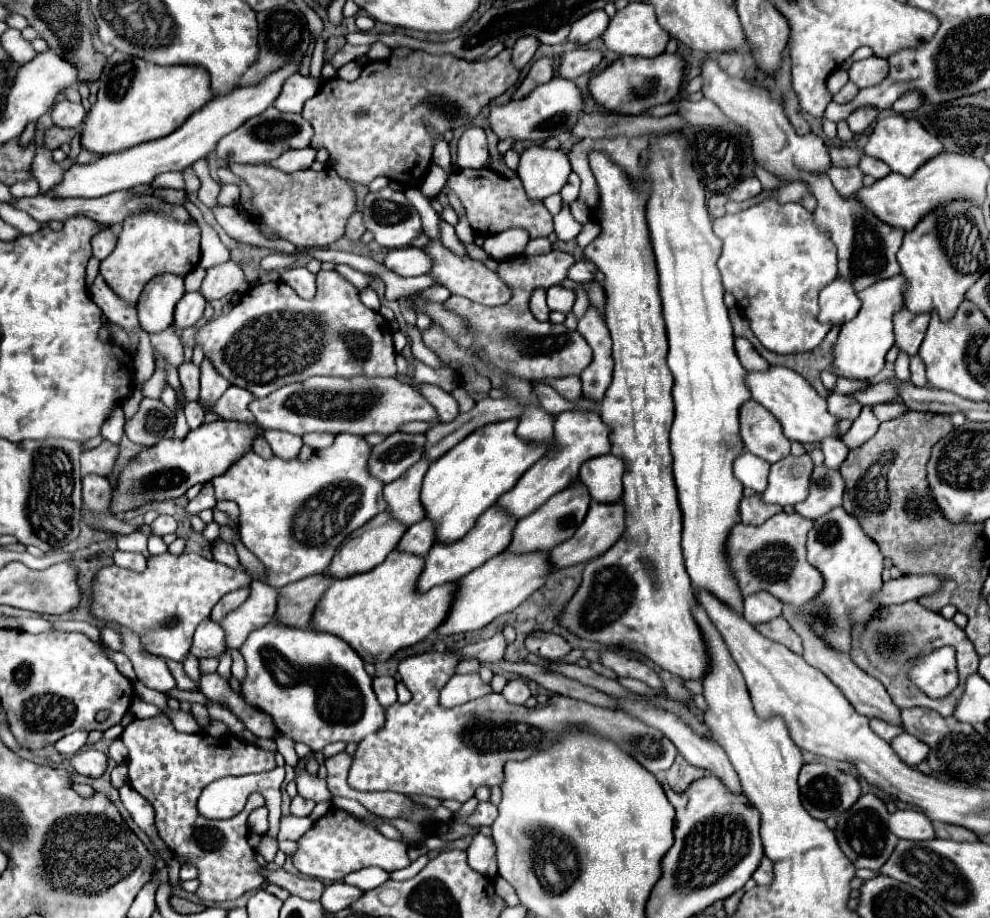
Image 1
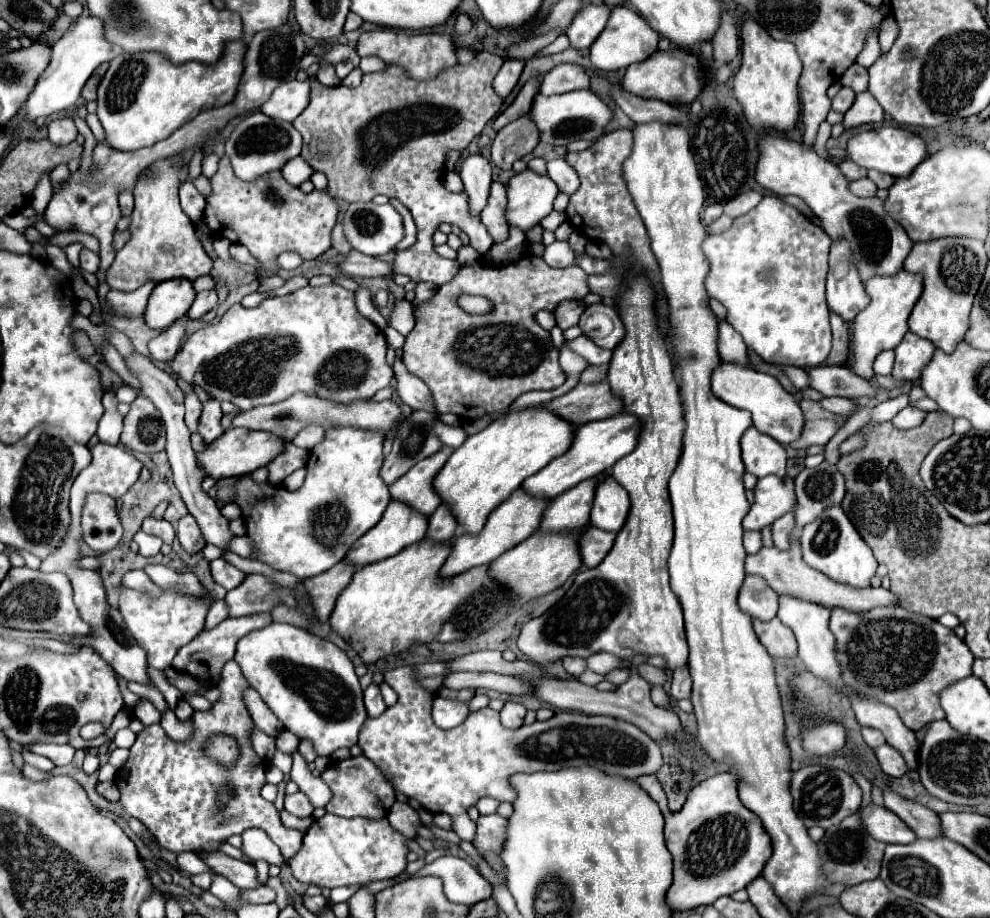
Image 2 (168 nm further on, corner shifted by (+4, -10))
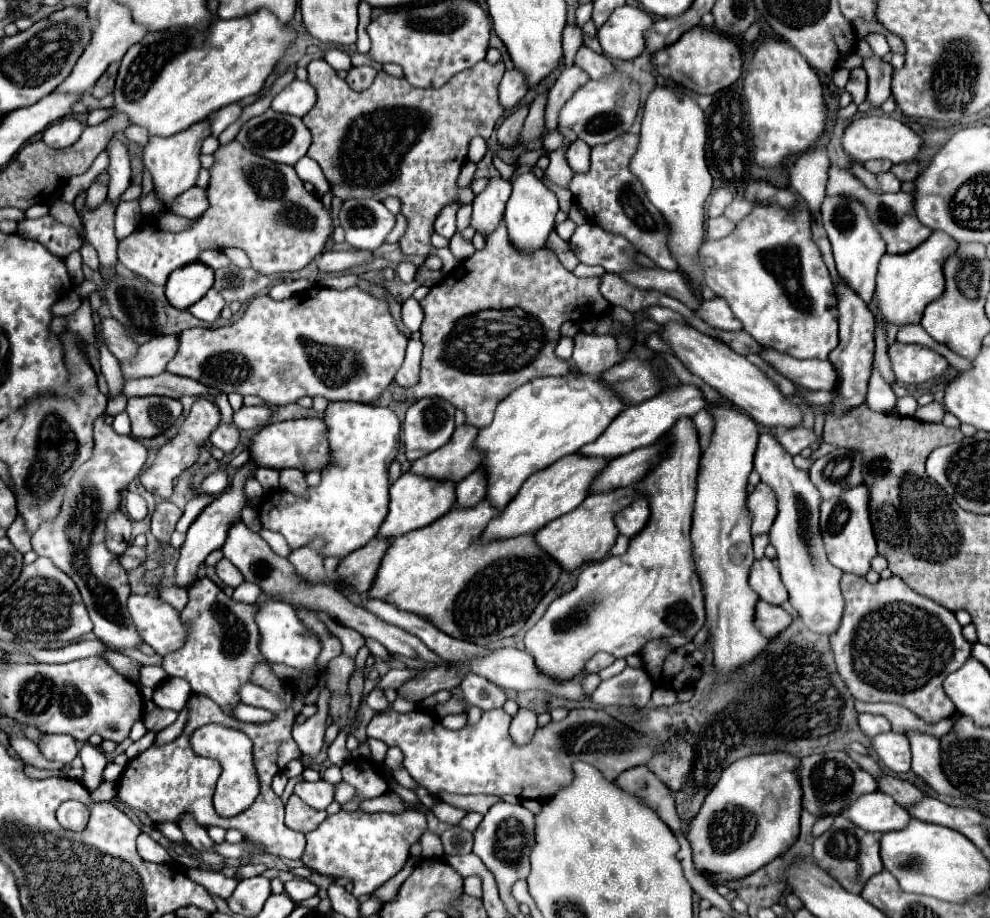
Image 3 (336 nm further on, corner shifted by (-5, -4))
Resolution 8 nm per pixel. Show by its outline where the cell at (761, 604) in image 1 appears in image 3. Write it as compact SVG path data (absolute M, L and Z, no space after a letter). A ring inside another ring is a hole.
M761 558L753 562L749 572L749 586L761 600L769 604L781 606L787 600L787 588L781 582L779 568L769 558Z

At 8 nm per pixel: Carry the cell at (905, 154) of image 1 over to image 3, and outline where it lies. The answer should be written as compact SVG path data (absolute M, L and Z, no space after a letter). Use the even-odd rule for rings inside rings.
M889 116L857 118L847 126L847 130L843 134L845 152L851 156L851 160L861 162L861 164L867 160L873 160L873 158L891 160L893 164L901 164L901 160L913 162L919 158L921 144L923 144L923 138L919 134L915 134L907 124L901 124L899 120L889 118Z

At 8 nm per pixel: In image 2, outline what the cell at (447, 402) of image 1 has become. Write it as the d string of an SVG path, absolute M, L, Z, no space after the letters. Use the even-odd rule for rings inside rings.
M400 356L394 362L394 372L396 372L396 392L402 398L402 402L408 404L412 410L424 408L424 410L436 414L436 410L432 406L432 398L428 394L428 386L420 378L416 378L414 374L410 374L406 370Z

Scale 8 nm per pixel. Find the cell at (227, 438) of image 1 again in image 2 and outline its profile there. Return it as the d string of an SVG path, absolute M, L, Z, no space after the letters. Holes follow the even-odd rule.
M232 428L226 430L212 446L206 446L204 452L198 454L200 466L204 466L208 476L214 478L228 478L228 476L246 476L252 474L260 466L268 466L276 454L280 454L286 446L286 440L278 438L272 432L252 432L252 430L242 430L242 428Z

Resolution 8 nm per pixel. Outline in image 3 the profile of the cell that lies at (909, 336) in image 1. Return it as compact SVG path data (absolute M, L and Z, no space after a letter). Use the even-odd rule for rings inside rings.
M895 342L889 348L889 358L895 378L901 384L923 384L939 376L949 366L941 354L919 344Z

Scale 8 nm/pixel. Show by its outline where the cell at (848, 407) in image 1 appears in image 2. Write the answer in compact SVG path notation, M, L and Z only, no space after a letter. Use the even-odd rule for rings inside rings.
M816 420L816 422L806 422L804 430L798 440L790 444L794 450L806 450L810 446L826 446L828 440L836 434L836 424L832 420Z

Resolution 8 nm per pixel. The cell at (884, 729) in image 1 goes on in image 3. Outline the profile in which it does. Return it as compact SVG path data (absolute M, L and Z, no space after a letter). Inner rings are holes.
M859 714L859 728L871 738L883 732L891 732L889 720L885 716L875 716L875 714Z

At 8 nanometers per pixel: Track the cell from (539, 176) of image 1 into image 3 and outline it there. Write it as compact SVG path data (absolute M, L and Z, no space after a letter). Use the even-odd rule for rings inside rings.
M533 172L519 174L513 180L513 192L511 192L511 198L509 198L507 208L505 208L505 222L507 222L511 242L519 250L525 250L525 252L533 252L535 248L545 246L547 236L555 226L555 214L557 212L559 212L557 194L553 190L549 190L543 184L543 180L539 180Z

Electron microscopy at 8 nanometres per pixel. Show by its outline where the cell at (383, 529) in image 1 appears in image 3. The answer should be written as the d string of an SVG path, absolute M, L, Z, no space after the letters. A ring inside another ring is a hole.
M411 472L401 474L401 478L391 486L391 504L385 522L379 528L379 538L397 538L417 528L425 528L431 522L439 520L443 514L451 510L455 502L455 484L445 484L437 480L429 480Z

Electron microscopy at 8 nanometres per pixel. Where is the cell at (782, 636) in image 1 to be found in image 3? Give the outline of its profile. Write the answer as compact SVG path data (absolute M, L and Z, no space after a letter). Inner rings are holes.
M763 600L757 602L755 624L763 632L763 636L773 638L773 636L777 636L777 632L783 632L791 622L793 622L793 616L787 614L781 606L765 604Z

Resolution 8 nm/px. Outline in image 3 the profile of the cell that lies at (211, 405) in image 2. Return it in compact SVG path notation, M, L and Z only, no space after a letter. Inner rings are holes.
M221 422L213 432L211 432L211 442L213 446L221 448L223 452L231 452L237 446L239 440L239 430L233 424L225 424Z

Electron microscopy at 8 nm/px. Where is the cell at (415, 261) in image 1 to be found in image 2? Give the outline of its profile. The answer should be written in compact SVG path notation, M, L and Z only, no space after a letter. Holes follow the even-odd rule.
M350 250L346 258L338 264L340 272L346 276L356 276L356 278L370 278L370 276L388 276L392 274L392 264L372 258L366 254L360 254L358 250Z

